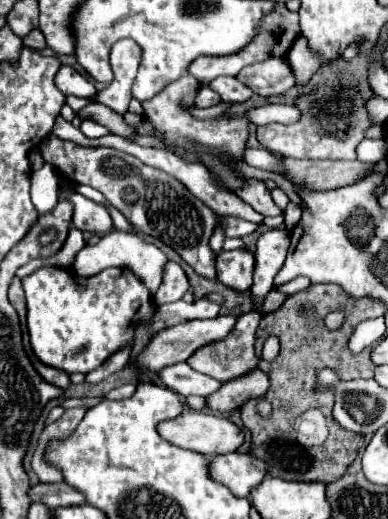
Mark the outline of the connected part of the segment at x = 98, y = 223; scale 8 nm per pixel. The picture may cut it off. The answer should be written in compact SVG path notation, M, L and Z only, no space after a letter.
M65 193L63 197L69 199L75 207L73 219L75 219L77 229L89 231L89 233L107 233L115 227L105 205L91 201L91 199L83 197L81 193L71 193L71 195Z

